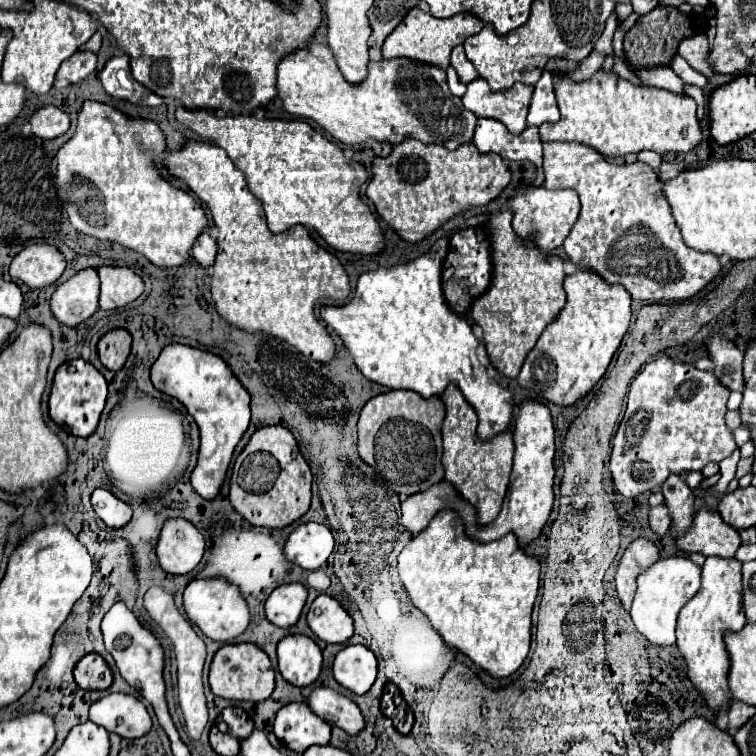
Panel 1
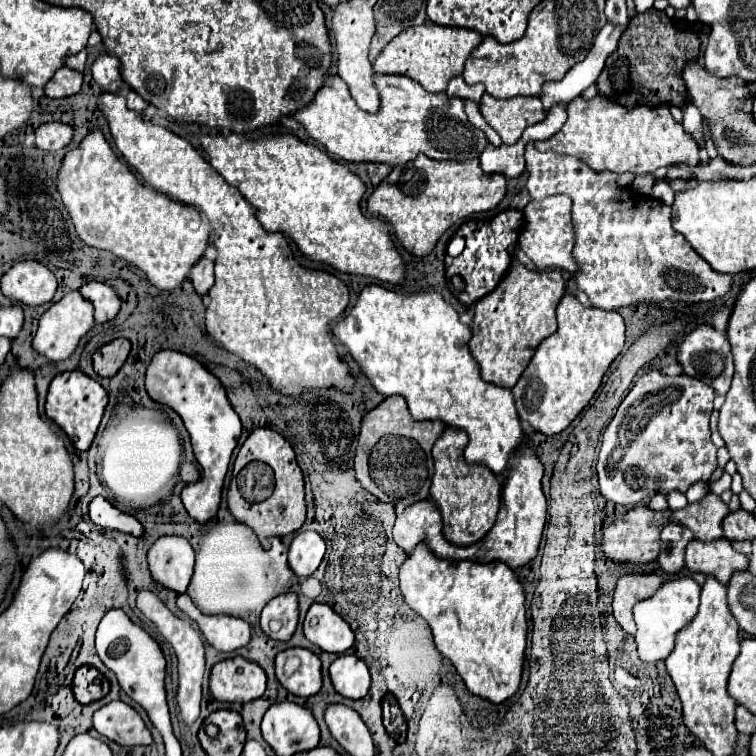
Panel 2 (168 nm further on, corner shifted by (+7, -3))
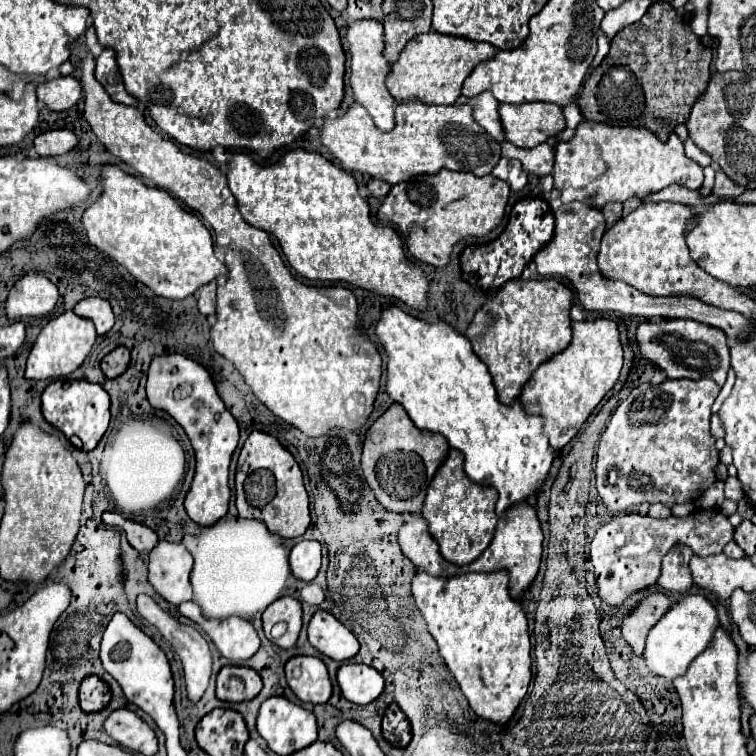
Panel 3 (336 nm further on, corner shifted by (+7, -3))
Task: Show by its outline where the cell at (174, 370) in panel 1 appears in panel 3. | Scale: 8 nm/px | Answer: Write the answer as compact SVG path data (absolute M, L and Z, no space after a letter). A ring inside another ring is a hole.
M164 354L152 360L146 392L152 408L168 412L186 430L196 452L196 474L184 500L188 516L200 526L216 524L222 516L226 516L230 502L228 466L232 452L238 446L238 424L234 416L220 400L206 368L182 354Z

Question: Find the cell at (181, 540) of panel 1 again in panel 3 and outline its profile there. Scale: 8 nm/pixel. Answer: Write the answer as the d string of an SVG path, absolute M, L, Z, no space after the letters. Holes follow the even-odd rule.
M162 540L150 552L148 582L166 602L174 606L192 600L190 570L192 570L192 556L182 544Z

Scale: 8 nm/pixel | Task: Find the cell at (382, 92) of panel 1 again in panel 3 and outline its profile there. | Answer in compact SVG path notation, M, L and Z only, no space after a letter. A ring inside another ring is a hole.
M354 102L344 116L326 118L320 128L322 144L338 158L340 166L348 172L368 174L372 178L384 180L388 184L400 184L416 174L438 174L440 168L454 172L472 172L474 176L486 176L494 170L498 160L502 158L500 144L474 120L472 106L424 106L420 102L398 102L396 104L396 128L392 132L382 132L374 126L370 114L364 106Z

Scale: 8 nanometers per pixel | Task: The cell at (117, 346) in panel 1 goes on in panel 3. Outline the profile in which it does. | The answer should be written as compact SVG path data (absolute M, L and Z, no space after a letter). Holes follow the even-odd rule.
M118 346L116 350L112 350L104 360L102 360L102 370L106 374L106 378L118 378L120 374L124 374L124 370L128 368L130 362L130 352L124 346Z

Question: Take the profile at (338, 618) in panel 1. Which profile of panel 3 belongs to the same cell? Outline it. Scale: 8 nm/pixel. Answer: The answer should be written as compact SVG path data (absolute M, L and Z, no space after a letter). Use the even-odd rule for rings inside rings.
M318 610L312 616L308 624L308 640L318 652L338 662L354 658L360 650L356 636L330 612L324 610Z

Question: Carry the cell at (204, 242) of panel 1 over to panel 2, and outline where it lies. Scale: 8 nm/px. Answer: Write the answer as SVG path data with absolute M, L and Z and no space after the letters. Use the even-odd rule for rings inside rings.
M202 256L190 270L190 280L200 296L204 296L214 282L214 262Z

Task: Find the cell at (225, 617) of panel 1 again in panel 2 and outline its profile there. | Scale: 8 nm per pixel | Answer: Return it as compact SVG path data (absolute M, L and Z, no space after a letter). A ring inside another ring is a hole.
M188 594L178 596L178 608L192 618L210 646L222 652L232 652L250 642L250 624L242 618L232 618L226 614L204 614L200 612Z

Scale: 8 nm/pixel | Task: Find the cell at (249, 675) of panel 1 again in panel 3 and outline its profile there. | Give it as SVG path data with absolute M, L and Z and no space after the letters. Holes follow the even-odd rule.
M224 666L218 672L216 696L224 702L246 702L262 690L262 678L256 670L244 666Z

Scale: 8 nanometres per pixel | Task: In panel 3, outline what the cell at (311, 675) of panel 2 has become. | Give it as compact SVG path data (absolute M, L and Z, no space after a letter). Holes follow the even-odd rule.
M296 656L286 664L286 680L298 700L310 704L326 704L332 696L332 682L322 660L312 656ZM294 670L300 670L294 674Z

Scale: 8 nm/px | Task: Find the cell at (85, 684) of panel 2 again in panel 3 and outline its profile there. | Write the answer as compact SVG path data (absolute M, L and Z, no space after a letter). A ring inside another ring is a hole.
M98 676L86 678L80 686L80 706L84 712L100 712L110 702L110 688Z

